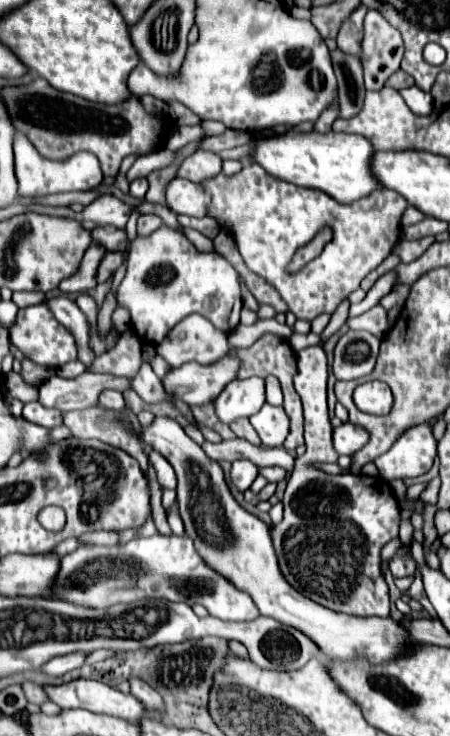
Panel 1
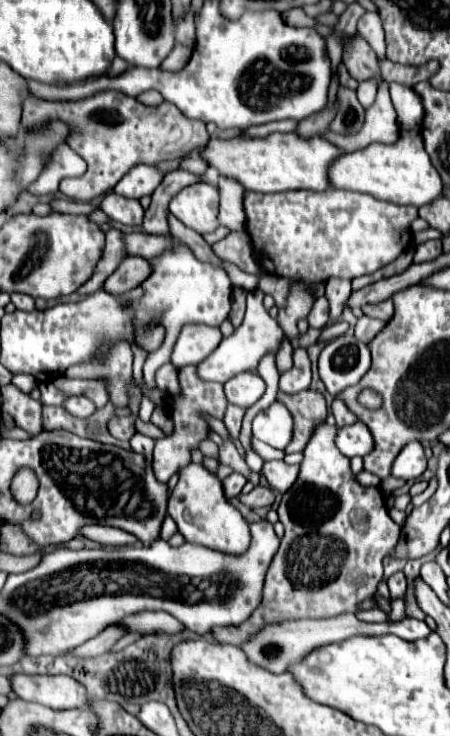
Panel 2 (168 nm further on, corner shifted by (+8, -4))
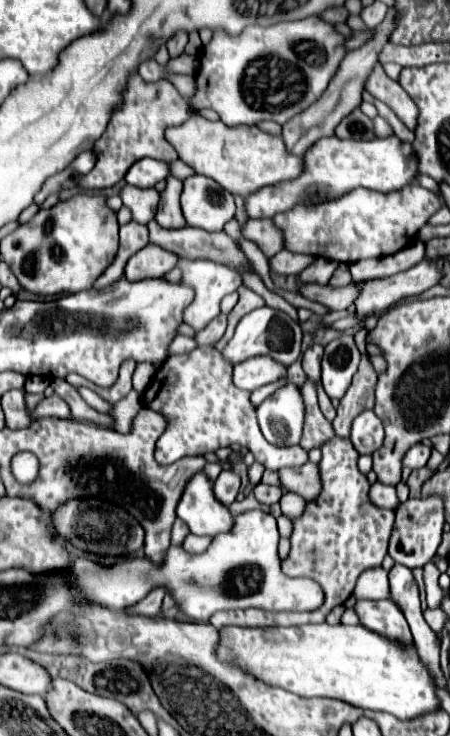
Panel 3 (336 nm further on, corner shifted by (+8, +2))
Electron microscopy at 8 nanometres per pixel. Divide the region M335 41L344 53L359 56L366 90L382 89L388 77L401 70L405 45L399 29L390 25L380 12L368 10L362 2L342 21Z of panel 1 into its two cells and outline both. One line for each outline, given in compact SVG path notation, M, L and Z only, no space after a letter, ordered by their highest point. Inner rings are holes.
M359 2L358 7L342 21L335 41L344 53L359 56L363 38L363 22L368 12L366 5Z
M369 10L363 22L363 38L359 52L366 90L382 89L388 77L401 70L404 52L405 45L399 29L390 25L380 12Z

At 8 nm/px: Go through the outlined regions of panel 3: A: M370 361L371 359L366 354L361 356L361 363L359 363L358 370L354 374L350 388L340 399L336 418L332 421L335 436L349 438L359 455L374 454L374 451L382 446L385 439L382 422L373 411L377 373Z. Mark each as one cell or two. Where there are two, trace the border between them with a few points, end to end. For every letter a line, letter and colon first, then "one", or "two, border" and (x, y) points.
A: two, border (372, 410), (364, 410), (351, 423), (349, 437)

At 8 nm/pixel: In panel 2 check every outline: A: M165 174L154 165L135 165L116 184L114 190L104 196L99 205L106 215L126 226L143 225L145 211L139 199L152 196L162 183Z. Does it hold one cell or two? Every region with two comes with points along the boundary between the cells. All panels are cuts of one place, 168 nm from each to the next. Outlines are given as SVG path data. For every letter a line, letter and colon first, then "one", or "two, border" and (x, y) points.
A: two, border (113, 192), (126, 196), (138, 199)

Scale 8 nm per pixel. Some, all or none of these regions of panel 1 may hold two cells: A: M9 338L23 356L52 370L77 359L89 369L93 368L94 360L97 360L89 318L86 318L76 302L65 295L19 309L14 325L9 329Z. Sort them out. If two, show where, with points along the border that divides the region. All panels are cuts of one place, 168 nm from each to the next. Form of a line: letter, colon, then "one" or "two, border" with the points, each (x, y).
A: two, border (45, 301), (52, 314), (72, 335), (77, 358)

